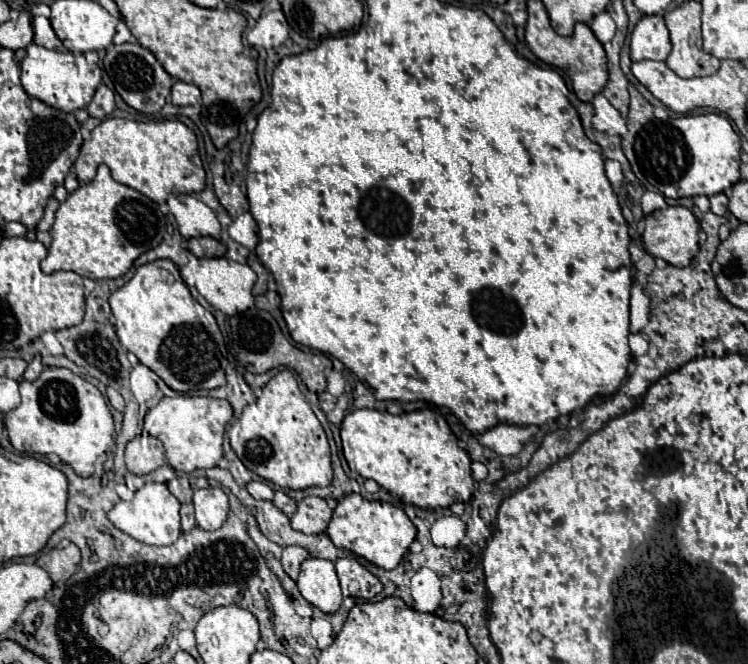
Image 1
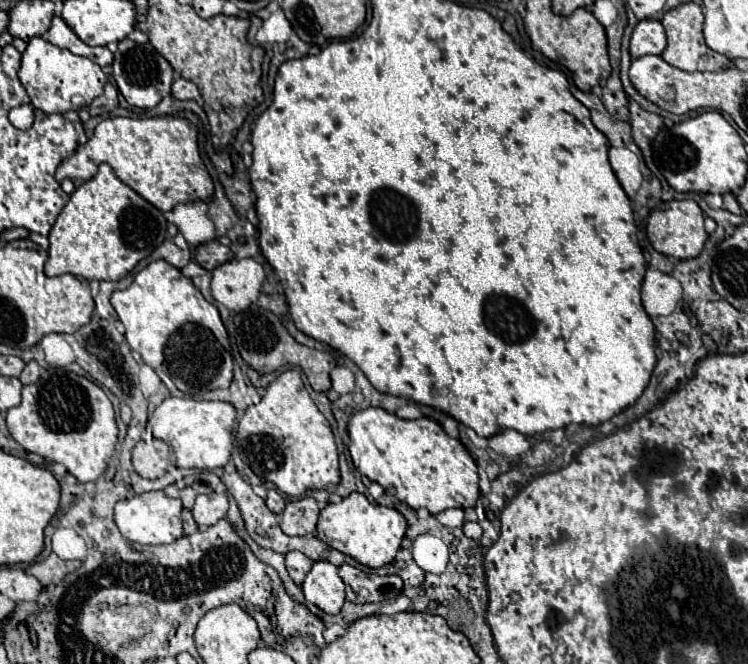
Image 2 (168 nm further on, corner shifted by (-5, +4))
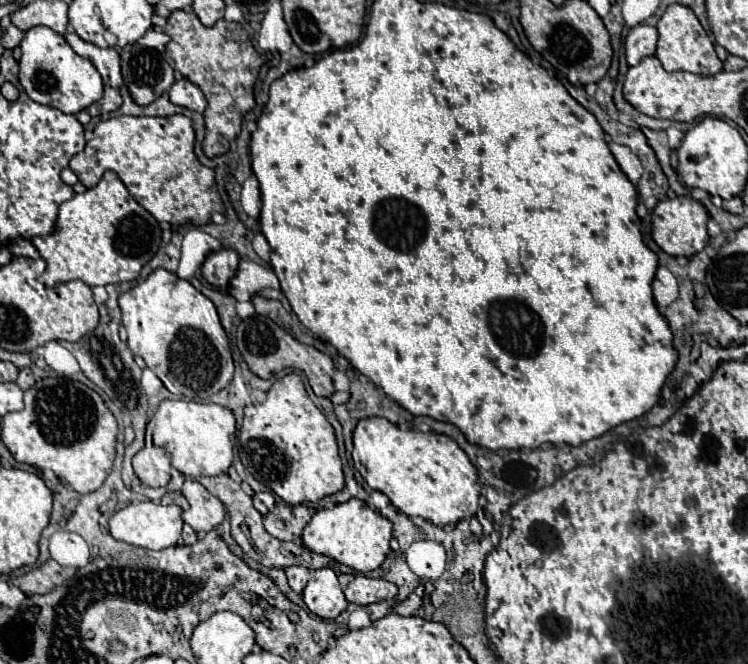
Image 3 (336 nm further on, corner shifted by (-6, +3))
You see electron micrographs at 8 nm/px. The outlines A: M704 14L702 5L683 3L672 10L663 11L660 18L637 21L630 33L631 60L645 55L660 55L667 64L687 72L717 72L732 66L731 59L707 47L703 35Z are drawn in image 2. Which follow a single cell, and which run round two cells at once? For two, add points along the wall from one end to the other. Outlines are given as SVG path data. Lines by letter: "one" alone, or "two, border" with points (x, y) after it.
A: two, border (660, 18), (659, 21), (664, 29), (666, 38), (666, 43), (660, 55)

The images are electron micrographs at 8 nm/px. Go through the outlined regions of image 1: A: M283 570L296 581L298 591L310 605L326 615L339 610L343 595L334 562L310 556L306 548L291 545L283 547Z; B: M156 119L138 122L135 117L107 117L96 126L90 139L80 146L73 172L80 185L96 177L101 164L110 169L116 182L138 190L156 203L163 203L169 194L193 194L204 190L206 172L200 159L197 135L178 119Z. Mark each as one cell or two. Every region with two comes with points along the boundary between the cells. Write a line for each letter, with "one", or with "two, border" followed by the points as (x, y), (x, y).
A: two, border (310, 556), (301, 562), (296, 580)
B: one

